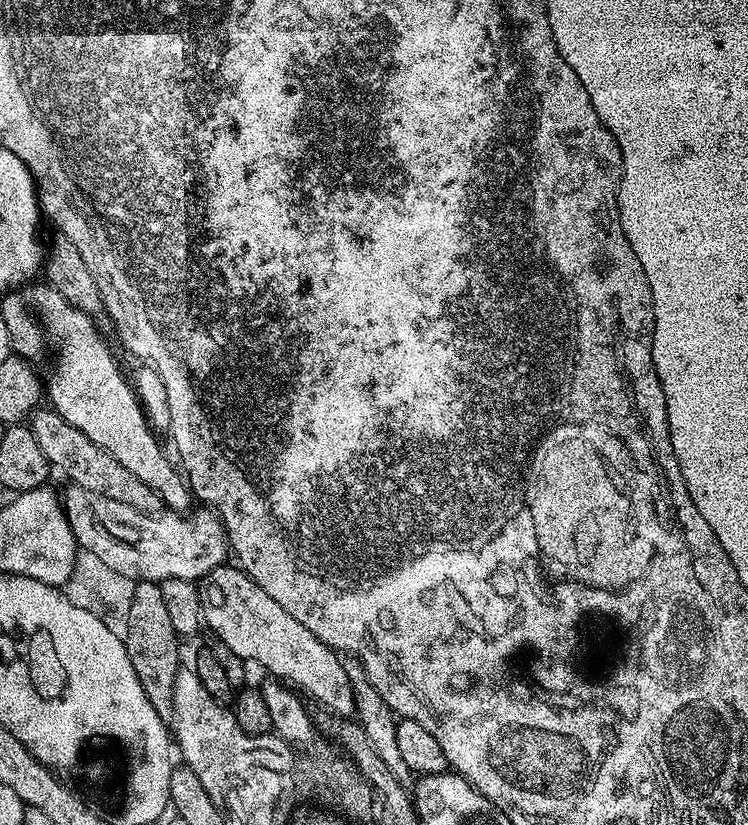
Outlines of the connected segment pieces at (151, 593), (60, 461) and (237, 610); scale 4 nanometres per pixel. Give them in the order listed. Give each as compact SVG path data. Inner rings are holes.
M142 580L137 583L130 611L123 631L127 658L142 683L142 690L150 699L154 710L165 720L173 714L174 678L180 671L178 665L178 643L180 638L174 630L166 602L163 601L157 581Z
M37 407L31 413L30 427L48 463L57 473L65 472L71 483L94 494L114 498L114 502L126 502L126 506L134 506L134 510L155 513L161 507L160 499L154 494L154 490L150 490L150 486L146 486L146 482L138 482L138 478L134 478L134 474L130 474L130 470L122 466L122 462L118 462L109 452L90 442L90 438L86 438L82 430L70 426L70 422L53 412L51 407Z
M228 562L219 564L214 570L210 570L210 574L206 574L203 580L199 581L198 587L204 611L203 623L217 636L215 639L219 643L234 650L245 662L257 660L269 672L267 674L269 677L287 682L293 689L301 688L305 692L303 693L305 697L313 696L318 703L329 704L336 711L333 713L348 714L353 711L352 687L348 681L345 661L340 661L343 659L333 649L326 647L316 635L306 630L306 626L298 622L298 618L286 614L286 610L282 610L282 606L278 606L278 602L274 602L274 598L270 598L270 594L266 594L266 590L262 590L258 582L254 582L247 576L243 568L233 566Z

